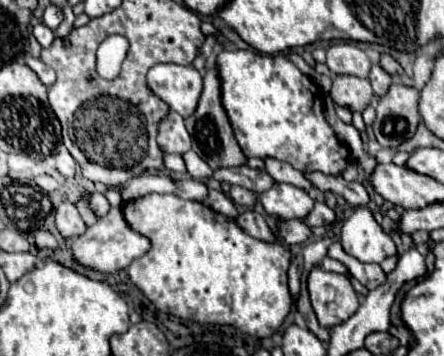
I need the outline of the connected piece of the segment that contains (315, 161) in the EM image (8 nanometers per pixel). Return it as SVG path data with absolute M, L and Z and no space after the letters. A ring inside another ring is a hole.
M222 49L216 55L216 71L222 89L222 107L228 113L238 145L248 157L276 157L290 163L298 171L322 171L326 175L340 175L348 165L348 149L338 141L332 127L324 117L324 97L322 91L306 77L294 63L290 63L282 53L264 55L252 49L228 51Z

